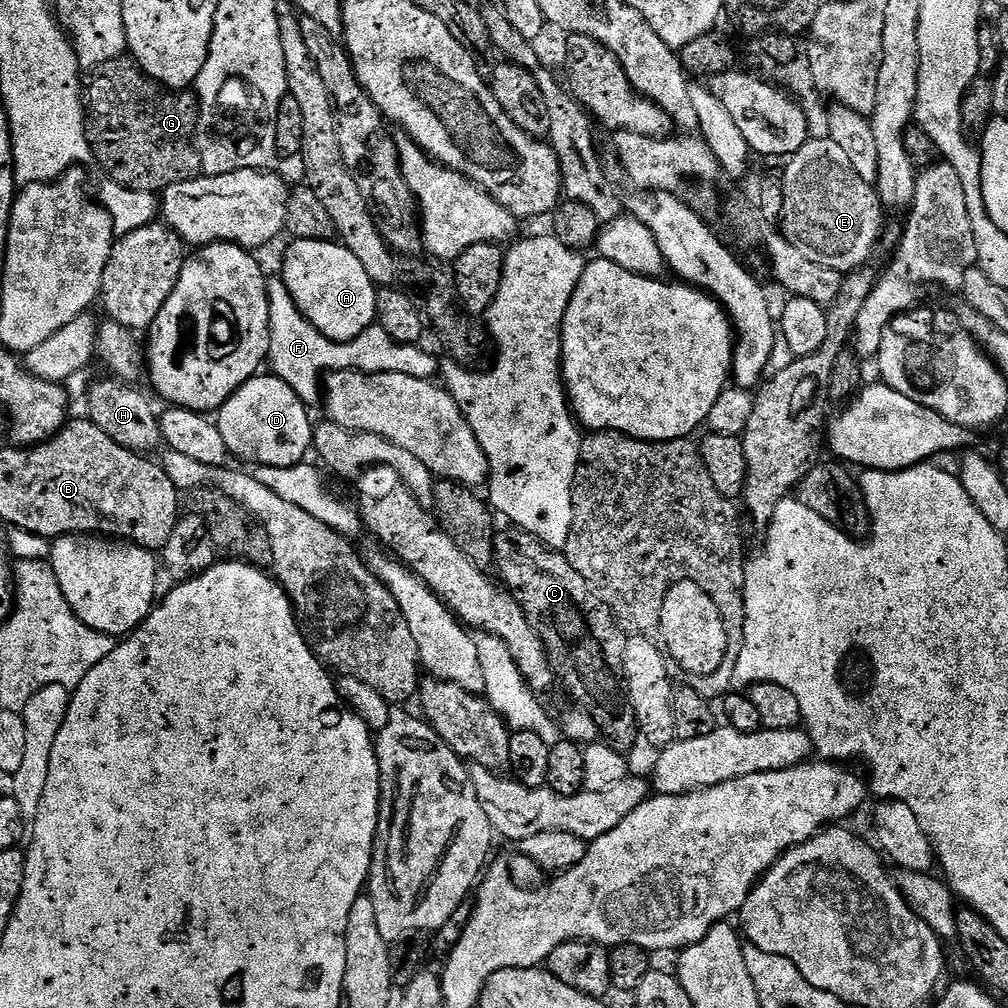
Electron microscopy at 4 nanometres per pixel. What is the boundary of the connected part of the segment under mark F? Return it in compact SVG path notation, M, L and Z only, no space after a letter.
M272 278L268 280L268 309L270 310L270 346L268 347L268 360L270 365L272 364L271 371L278 377L282 382L286 382L290 386L290 390L294 390L294 394L298 394L298 398L303 404L309 406L319 405L322 400L322 377L329 370L335 370L338 372L347 372L349 370L353 372L401 372L402 374L410 374L410 378L422 378L423 380L432 380L435 377L436 372L436 360L428 352L423 352L423 347L414 344L400 344L394 338L390 338L390 334L386 334L386 330L379 326L373 326L368 328L364 333L358 334L351 343L340 344L331 341L330 338L326 338L318 329L314 327L300 312L298 306L295 305L294 298L291 297L290 292L284 285L284 282L280 278Z

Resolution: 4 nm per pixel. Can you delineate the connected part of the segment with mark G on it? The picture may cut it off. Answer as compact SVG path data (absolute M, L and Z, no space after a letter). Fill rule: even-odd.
M121 58L119 60L111 60L105 64L99 64L97 68L91 69L89 78L82 88L82 99L84 101L84 129L86 130L86 138L88 145L92 148L92 155L95 163L100 163L102 167L108 171L107 175L115 180L123 187L132 191L146 191L155 194L163 193L164 189L181 184L182 182L190 182L197 179L201 175L200 160L198 150L196 149L196 130L200 116L200 98L192 90L169 90L156 83L151 76L144 73L139 64L131 58Z

